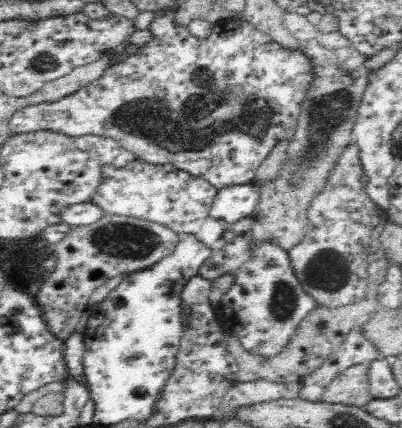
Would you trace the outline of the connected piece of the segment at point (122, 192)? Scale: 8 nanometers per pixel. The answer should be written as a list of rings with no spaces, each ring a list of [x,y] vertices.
[[[136,159],[123,167],[106,165],[102,168],[103,181],[90,203],[71,204],[61,214],[61,222],[72,227],[88,226],[104,215],[141,218],[174,230],[178,235],[198,234],[209,216],[219,192],[207,180],[192,176],[184,170],[166,172],[164,165],[145,163]]]

